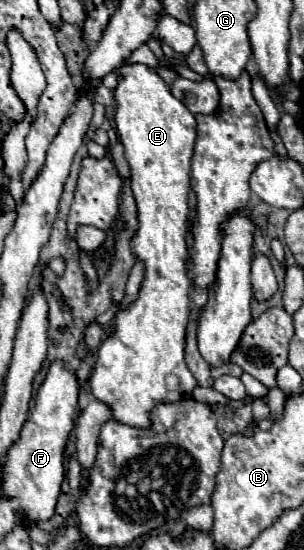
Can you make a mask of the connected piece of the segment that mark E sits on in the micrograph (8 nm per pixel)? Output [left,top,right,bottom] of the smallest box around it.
[90,64,196,428]

